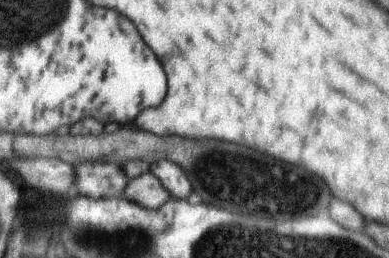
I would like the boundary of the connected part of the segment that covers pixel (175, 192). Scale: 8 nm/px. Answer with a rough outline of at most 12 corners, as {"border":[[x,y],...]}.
{"border":[[160,160],[151,172],[171,192],[187,199],[192,179],[172,161]]}

